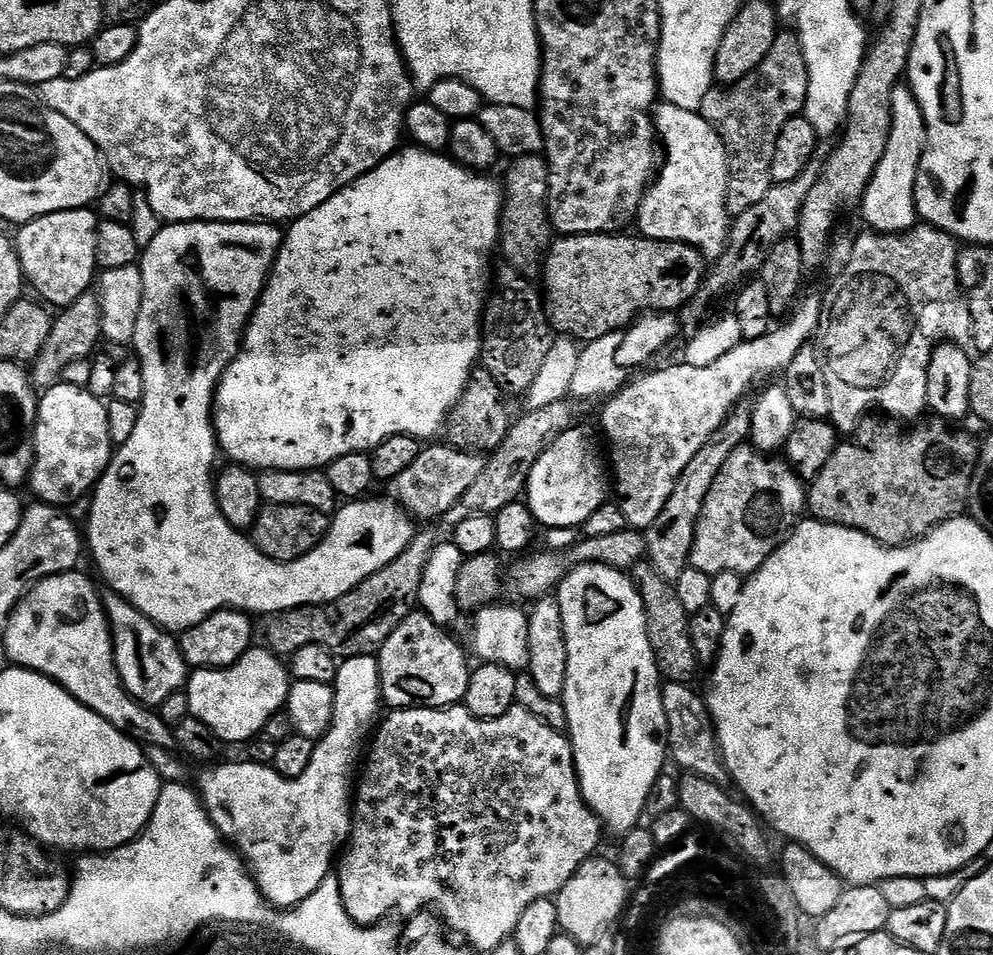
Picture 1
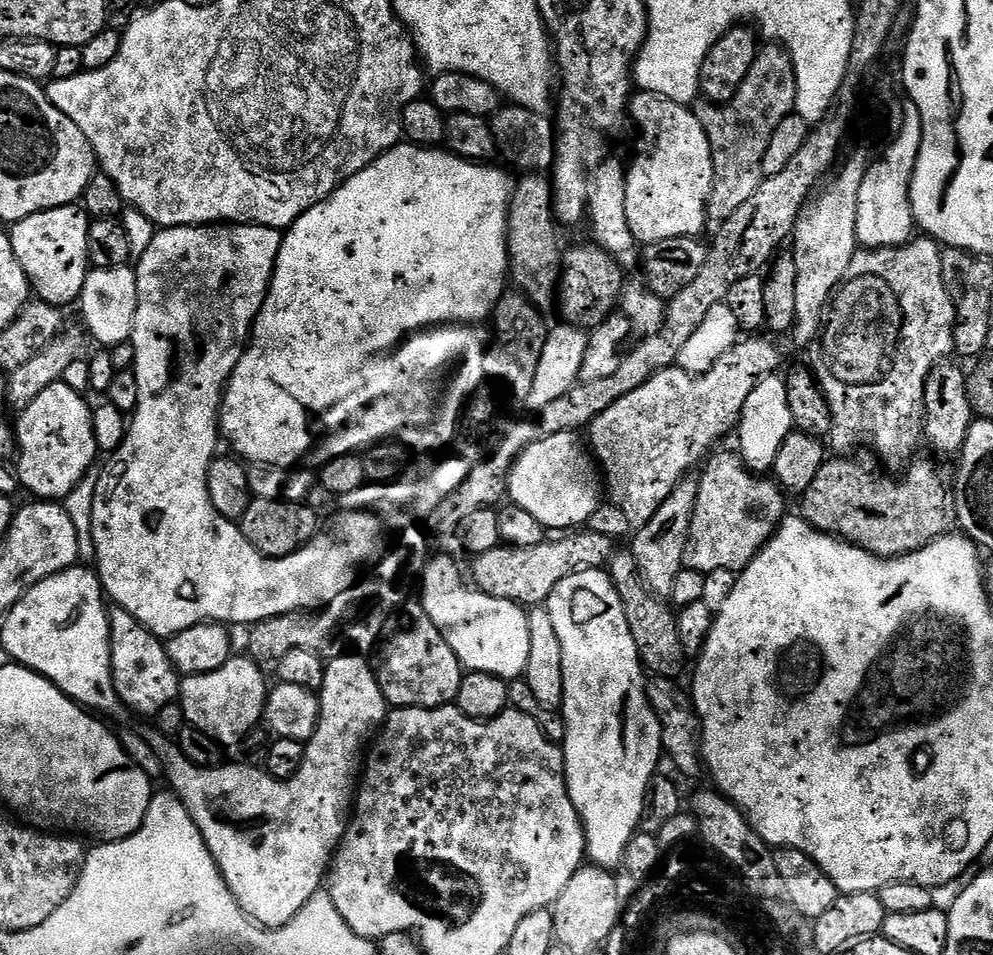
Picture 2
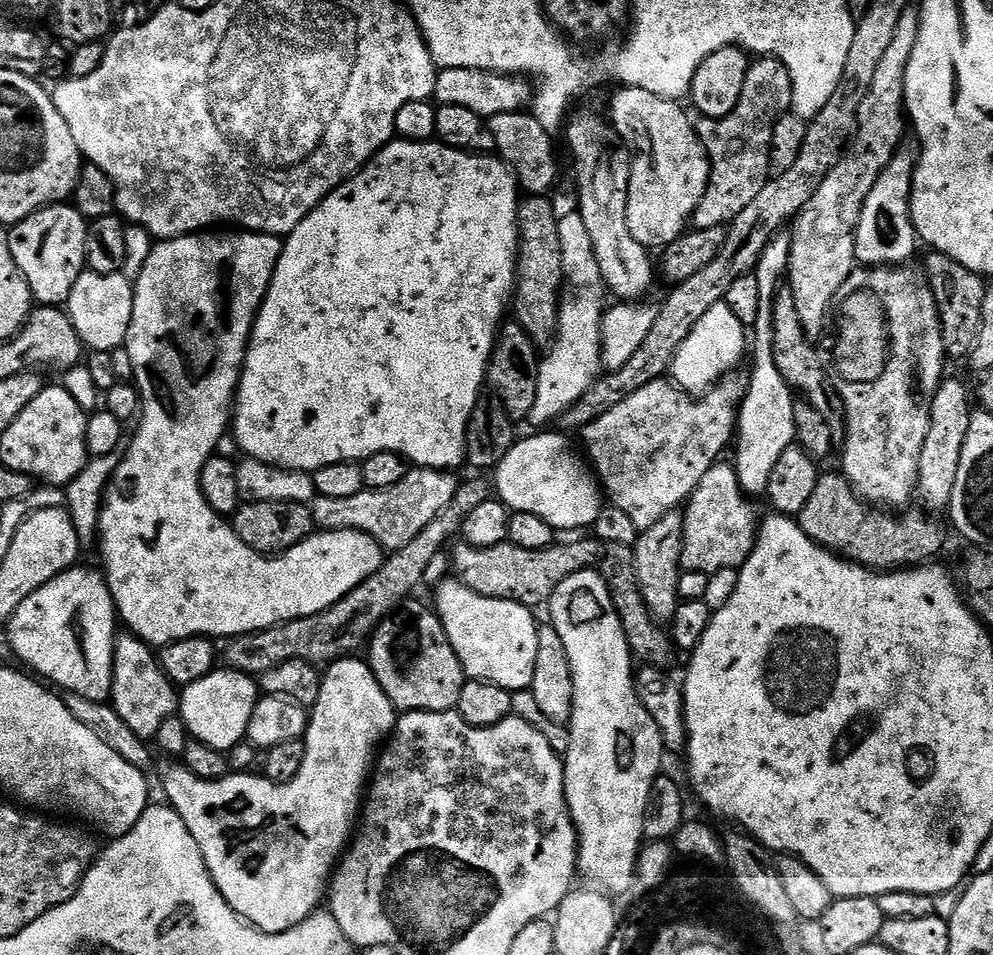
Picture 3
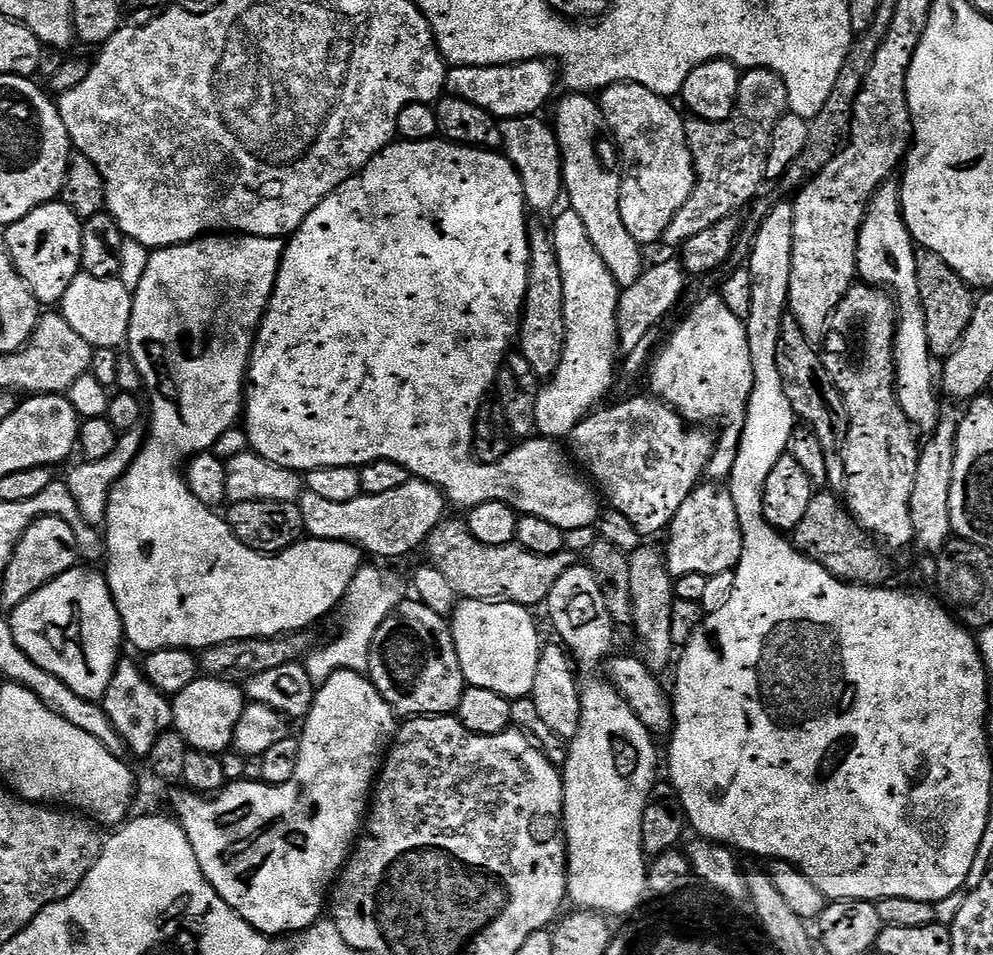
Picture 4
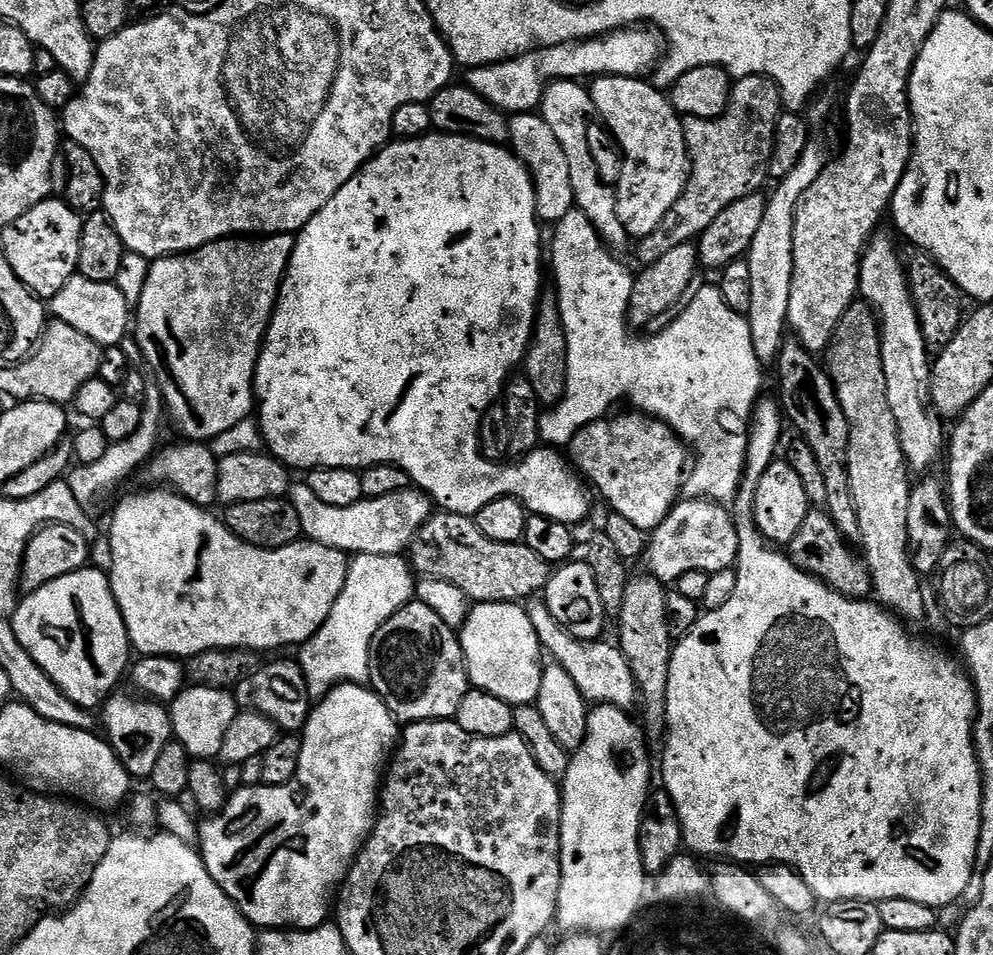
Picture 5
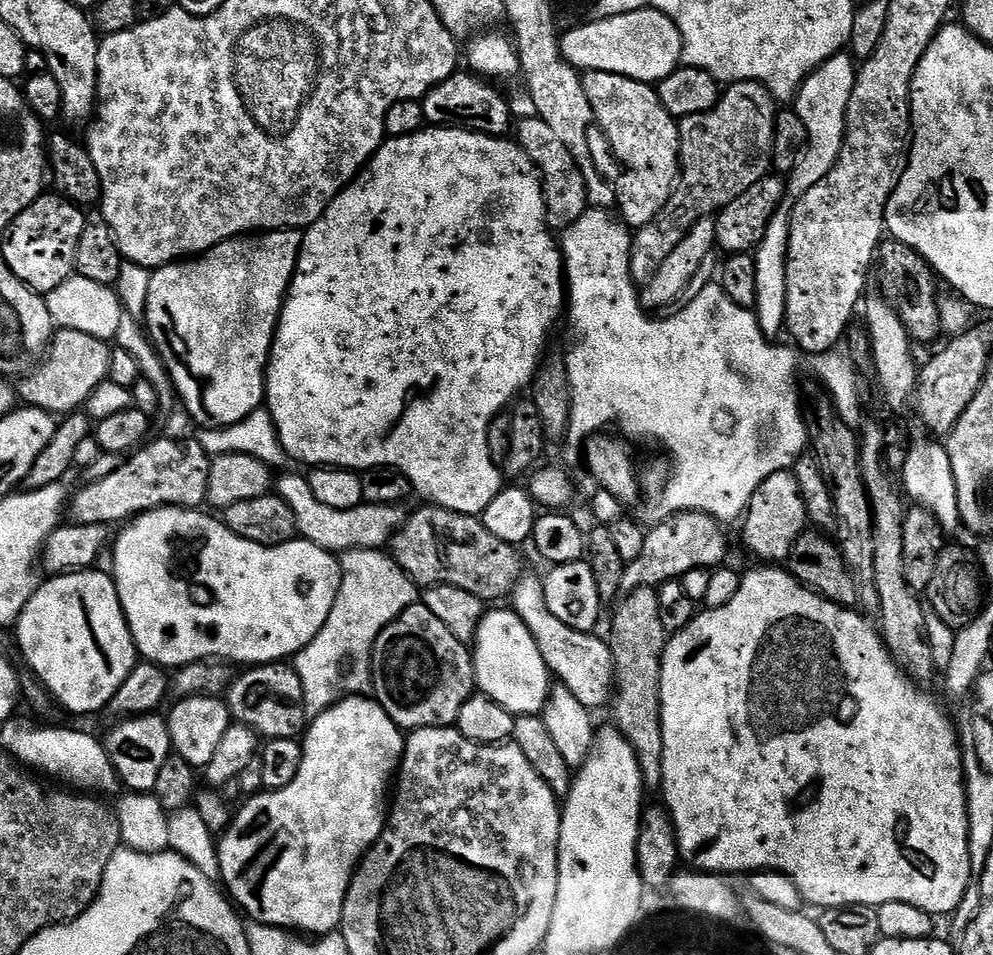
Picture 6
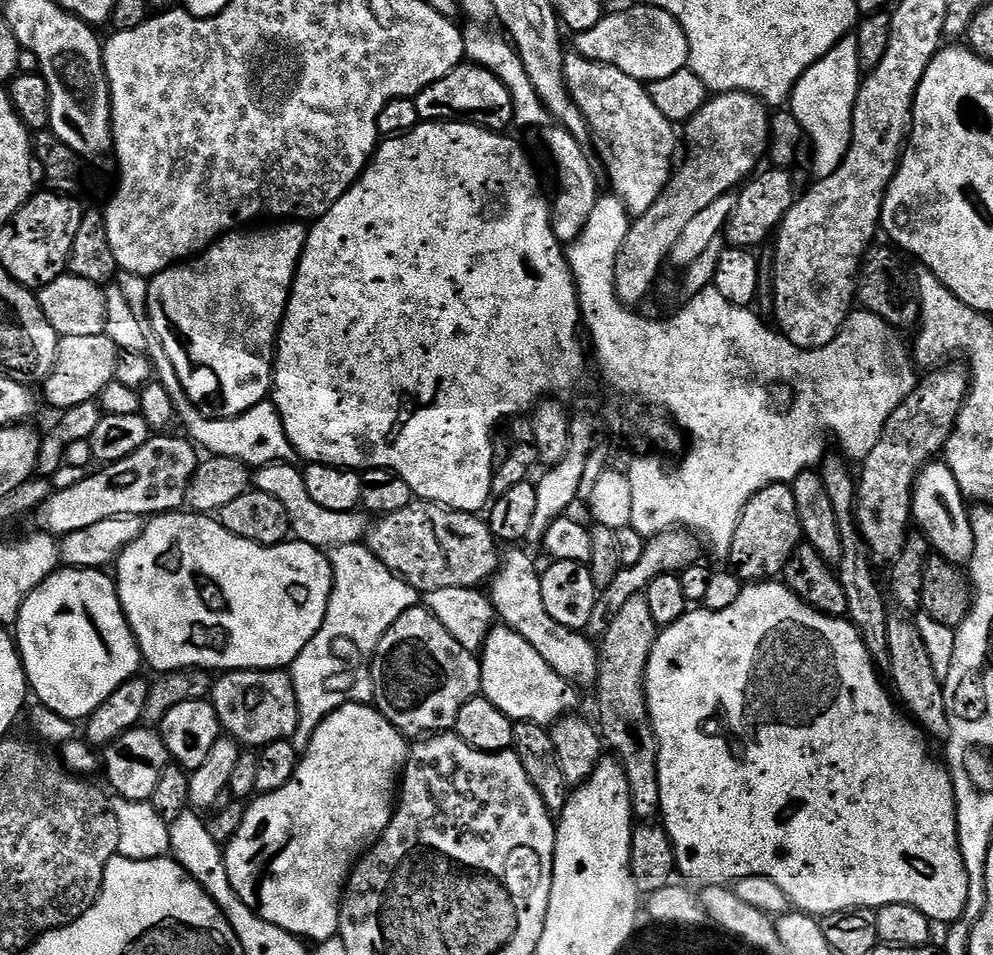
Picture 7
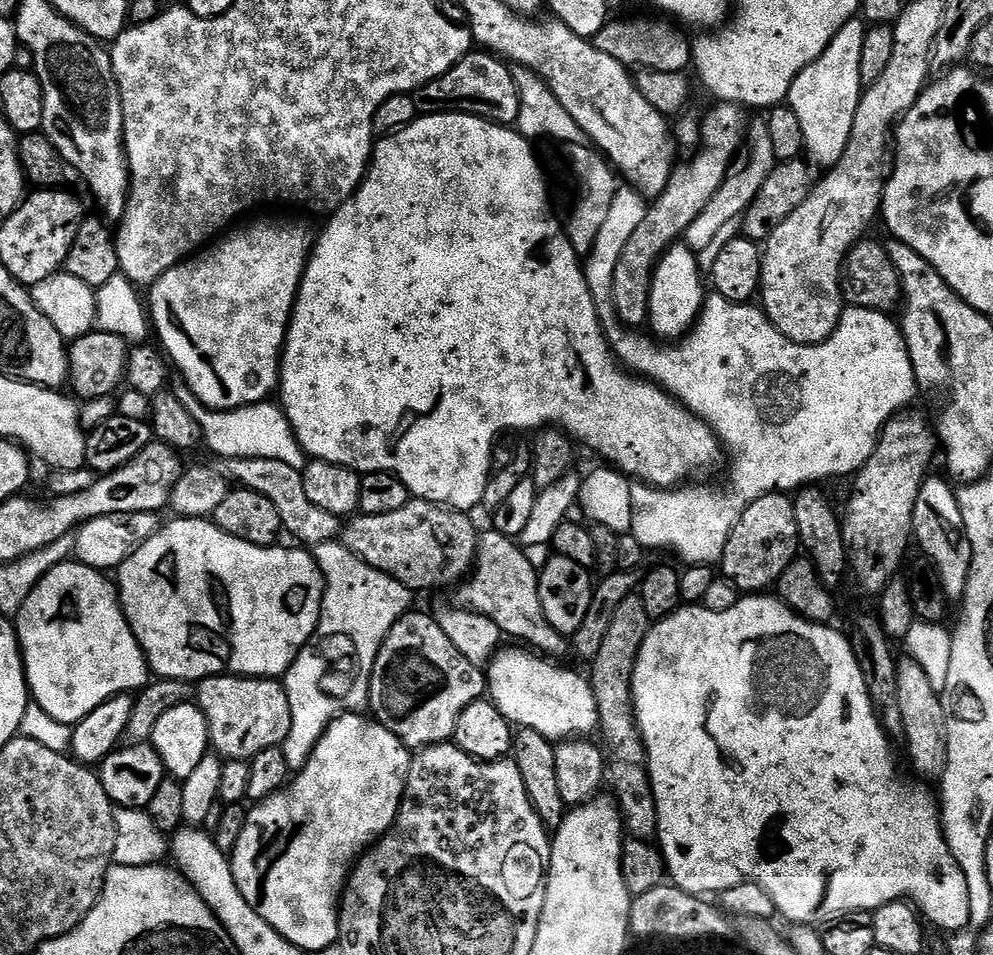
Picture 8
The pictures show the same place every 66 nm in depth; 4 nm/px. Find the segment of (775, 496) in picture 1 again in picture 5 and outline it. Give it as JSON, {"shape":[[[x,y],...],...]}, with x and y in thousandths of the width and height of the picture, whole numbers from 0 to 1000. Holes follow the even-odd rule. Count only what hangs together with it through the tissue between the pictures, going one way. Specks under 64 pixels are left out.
{"shape":[[[689,521],[682,526],[674,534],[673,541],[661,554],[656,556],[647,586],[648,590],[653,590],[652,598],[658,605],[670,614],[677,614],[687,605],[687,601],[695,601],[696,599],[716,601],[723,597],[738,594],[744,581],[743,555],[741,554],[741,548],[737,545],[736,535],[728,527],[719,524]]]}

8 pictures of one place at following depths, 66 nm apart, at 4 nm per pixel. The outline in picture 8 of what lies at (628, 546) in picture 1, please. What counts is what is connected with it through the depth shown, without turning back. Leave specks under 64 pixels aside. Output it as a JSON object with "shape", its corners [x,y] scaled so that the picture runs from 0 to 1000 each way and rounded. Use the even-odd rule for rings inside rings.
{"shape":[[[415,521],[409,530],[405,530],[405,534],[396,534],[394,538],[355,539],[345,550],[344,569],[361,584],[365,584],[365,588],[385,597],[393,605],[405,609],[405,614],[415,617],[416,621],[423,622],[434,616],[447,616],[450,612],[462,613],[474,600],[479,588],[479,573],[483,571],[483,561],[471,540],[474,539],[449,532],[445,528]]]}

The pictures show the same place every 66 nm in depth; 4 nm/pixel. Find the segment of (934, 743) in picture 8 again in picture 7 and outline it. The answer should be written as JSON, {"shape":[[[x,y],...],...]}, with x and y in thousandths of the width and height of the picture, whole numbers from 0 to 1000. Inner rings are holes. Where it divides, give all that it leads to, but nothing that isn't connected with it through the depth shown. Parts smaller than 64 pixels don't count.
{"shape":[[[898,647],[894,650],[894,684],[896,685],[896,693],[894,694],[892,704],[893,707],[898,707],[899,717],[897,716],[897,719],[900,721],[900,725],[900,719],[902,719],[903,726],[901,725],[901,728],[908,738],[909,745],[936,772],[954,772],[955,753],[953,752],[953,743],[951,742],[951,717],[948,712],[942,709],[937,687],[934,685],[921,652],[914,647],[906,648],[910,649]]]}

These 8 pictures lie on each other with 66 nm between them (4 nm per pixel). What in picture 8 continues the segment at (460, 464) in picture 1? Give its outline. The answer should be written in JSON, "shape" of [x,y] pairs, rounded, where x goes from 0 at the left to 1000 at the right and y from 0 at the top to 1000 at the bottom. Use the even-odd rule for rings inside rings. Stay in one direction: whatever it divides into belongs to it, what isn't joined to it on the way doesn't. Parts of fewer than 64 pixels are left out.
{"shape":[[[232,480],[225,483],[224,493],[235,508],[251,511],[272,521],[280,534],[283,554],[298,564],[295,566],[306,572],[317,572],[343,560],[343,541],[332,538],[332,534],[323,534],[321,530],[316,530],[316,526],[312,526],[312,521],[308,521],[303,491],[288,488],[288,484],[276,484],[276,480]]]}

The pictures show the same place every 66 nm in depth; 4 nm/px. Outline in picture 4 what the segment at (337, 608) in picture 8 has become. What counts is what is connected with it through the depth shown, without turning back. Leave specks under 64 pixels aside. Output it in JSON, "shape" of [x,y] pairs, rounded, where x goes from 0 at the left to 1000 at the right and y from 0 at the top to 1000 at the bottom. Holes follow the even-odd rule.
{"shape":[[[364,594],[363,600],[352,609],[349,622],[344,629],[346,637],[346,659],[331,674],[315,677],[308,688],[308,698],[315,716],[321,718],[332,710],[332,706],[352,702],[370,705],[373,693],[373,676],[381,655],[398,641],[399,636],[409,626],[407,607],[395,599],[386,599],[383,595]]]}

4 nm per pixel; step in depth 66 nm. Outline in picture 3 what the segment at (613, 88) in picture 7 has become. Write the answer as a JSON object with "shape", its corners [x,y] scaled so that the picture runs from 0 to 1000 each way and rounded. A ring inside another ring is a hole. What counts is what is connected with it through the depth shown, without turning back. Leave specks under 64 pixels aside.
{"shape":[[[624,90],[616,101],[616,121],[614,129],[623,146],[649,147],[645,156],[634,168],[632,181],[632,210],[630,212],[630,232],[634,237],[634,245],[647,253],[647,258],[654,262],[672,261],[685,247],[688,247],[694,238],[697,226],[700,224],[709,200],[713,194],[713,184],[716,182],[716,173],[713,170],[713,159],[705,148],[701,138],[698,123],[693,123],[685,114],[686,110],[679,105],[672,105],[663,98],[655,98],[655,94]]]}

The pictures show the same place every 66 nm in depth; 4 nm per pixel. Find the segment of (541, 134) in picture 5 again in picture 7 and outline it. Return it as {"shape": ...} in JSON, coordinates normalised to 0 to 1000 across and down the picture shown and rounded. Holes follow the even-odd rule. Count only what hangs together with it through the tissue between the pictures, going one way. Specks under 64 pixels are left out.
{"shape":[[[552,132],[547,135],[548,155],[560,175],[560,184],[564,187],[564,198],[560,201],[560,210],[554,214],[556,223],[556,240],[564,250],[565,255],[571,258],[579,253],[586,245],[594,224],[598,224],[600,213],[606,208],[604,193],[600,190],[600,180],[596,177],[596,168],[591,163],[589,152],[583,151],[568,134]]]}

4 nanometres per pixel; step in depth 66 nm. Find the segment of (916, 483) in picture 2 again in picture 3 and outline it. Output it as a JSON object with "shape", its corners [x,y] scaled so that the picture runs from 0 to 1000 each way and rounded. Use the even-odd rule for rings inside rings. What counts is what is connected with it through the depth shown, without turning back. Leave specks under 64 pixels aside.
{"shape":[[[827,497],[824,509],[820,509],[820,518],[816,526],[808,530],[804,541],[804,548],[809,557],[827,574],[833,574],[835,578],[859,590],[867,595],[875,597],[913,597],[919,593],[931,593],[939,586],[951,574],[951,553],[946,549],[946,543],[938,539],[910,540],[905,545],[905,539],[895,538],[885,531],[879,530],[866,523],[862,518],[858,508],[850,502],[849,497]]]}

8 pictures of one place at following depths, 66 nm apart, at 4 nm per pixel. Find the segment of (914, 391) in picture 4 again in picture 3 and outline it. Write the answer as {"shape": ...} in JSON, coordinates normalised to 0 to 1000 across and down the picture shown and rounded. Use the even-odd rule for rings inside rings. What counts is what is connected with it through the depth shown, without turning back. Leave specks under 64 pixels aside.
{"shape":[[[907,154],[902,164],[884,182],[880,199],[872,203],[862,238],[862,270],[870,279],[910,279],[922,264],[924,248],[918,231],[918,187],[922,181],[923,160]]]}

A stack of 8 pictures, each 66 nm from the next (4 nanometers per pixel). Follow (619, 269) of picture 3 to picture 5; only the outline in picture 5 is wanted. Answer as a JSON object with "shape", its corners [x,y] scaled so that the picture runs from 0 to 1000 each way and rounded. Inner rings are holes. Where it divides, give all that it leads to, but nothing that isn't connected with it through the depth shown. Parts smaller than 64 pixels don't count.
{"shape":[[[579,83],[558,84],[549,91],[542,117],[547,121],[550,132],[558,136],[558,145],[562,145],[566,158],[570,160],[570,170],[574,174],[574,191],[578,194],[579,217],[588,222],[590,228],[594,228],[600,243],[613,260],[624,262],[628,254],[633,254],[634,248],[622,228],[620,198],[604,185],[604,176],[600,173],[599,161],[596,160],[596,147],[592,141],[596,138],[600,112],[596,106],[595,95]]]}

